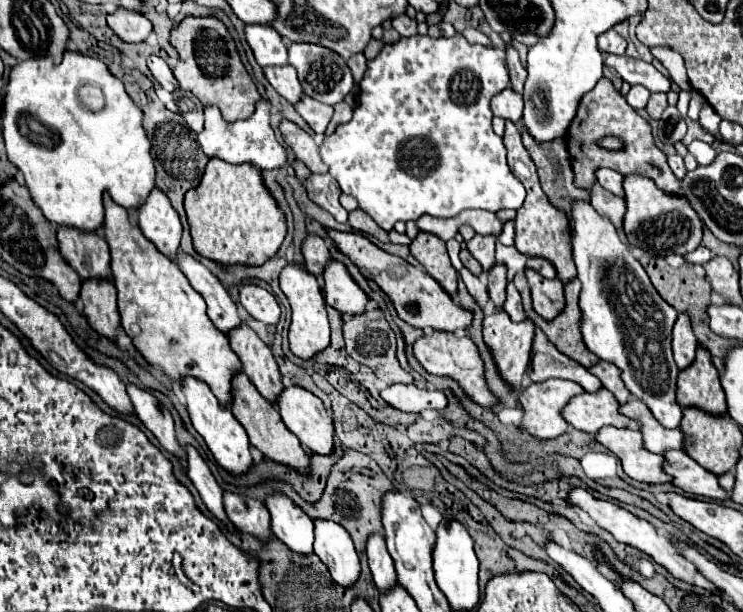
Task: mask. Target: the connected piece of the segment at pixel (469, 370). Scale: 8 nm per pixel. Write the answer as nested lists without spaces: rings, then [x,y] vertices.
[[[433,331],[433,333],[425,333],[423,337],[419,337],[413,343],[413,355],[417,359],[417,363],[435,377],[449,377],[453,381],[459,383],[459,387],[465,391],[465,395],[481,405],[481,407],[493,407],[497,403],[497,399],[489,393],[487,385],[485,385],[485,377],[483,377],[483,361],[477,353],[475,343],[469,337],[457,337],[455,333],[445,333],[445,331]]]

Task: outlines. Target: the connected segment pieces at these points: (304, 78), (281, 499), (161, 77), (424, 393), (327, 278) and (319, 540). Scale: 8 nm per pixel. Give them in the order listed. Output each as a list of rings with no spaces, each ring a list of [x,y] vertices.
[[[293,43],[289,47],[289,63],[297,69],[303,91],[321,103],[335,105],[339,101],[343,101],[345,95],[353,89],[353,77],[347,67],[347,61],[341,59],[341,55],[333,53],[331,49],[325,49],[321,45],[313,45],[313,43]]]
[[[269,495],[267,509],[271,513],[273,535],[297,555],[313,553],[313,521],[293,505],[285,495]]]
[[[151,55],[151,57],[147,59],[147,67],[149,67],[153,79],[155,79],[163,89],[173,91],[173,89],[177,87],[177,79],[173,77],[173,71],[167,67],[167,63],[165,63],[161,57]]]
[[[389,385],[379,391],[381,399],[403,413],[421,413],[425,409],[441,411],[447,405],[447,399],[441,391],[417,389],[415,385]]]
[[[329,261],[323,269],[323,295],[325,303],[339,313],[361,315],[369,297],[361,291],[361,287],[351,279],[347,269],[339,261]]]
[[[315,521],[315,555],[327,565],[333,581],[341,587],[353,587],[361,565],[349,533],[333,521]]]

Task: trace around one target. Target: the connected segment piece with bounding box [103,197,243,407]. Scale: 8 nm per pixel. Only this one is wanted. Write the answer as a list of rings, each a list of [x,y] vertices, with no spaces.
[[[105,197],[103,235],[111,249],[121,325],[133,339],[135,349],[149,365],[161,367],[173,385],[179,387],[185,377],[197,377],[209,385],[221,407],[229,407],[233,401],[231,381],[243,371],[243,365],[229,347],[227,335],[217,331],[209,321],[203,297],[189,285],[179,267],[141,235],[141,229],[131,221],[127,211],[111,197]]]

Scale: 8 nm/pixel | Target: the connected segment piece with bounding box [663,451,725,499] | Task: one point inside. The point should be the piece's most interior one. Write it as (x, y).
(686, 474)

